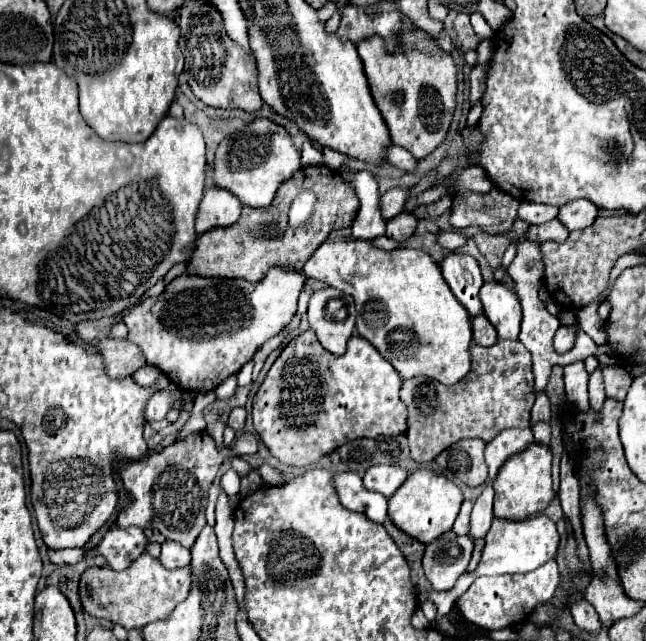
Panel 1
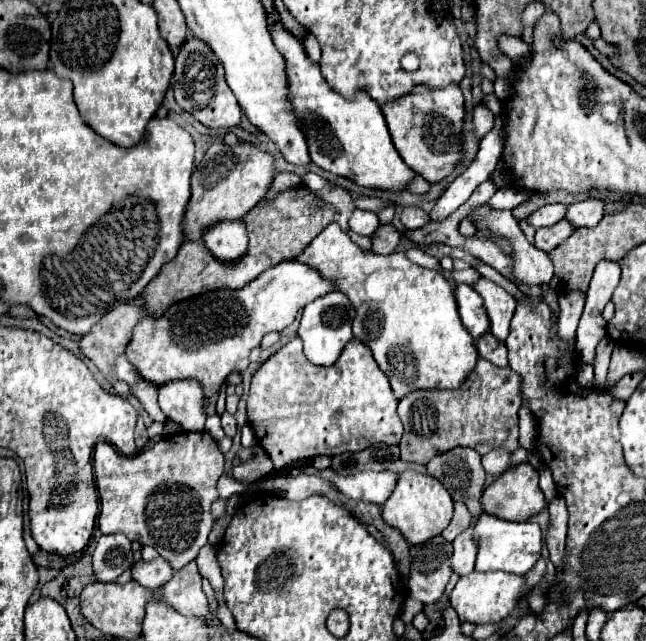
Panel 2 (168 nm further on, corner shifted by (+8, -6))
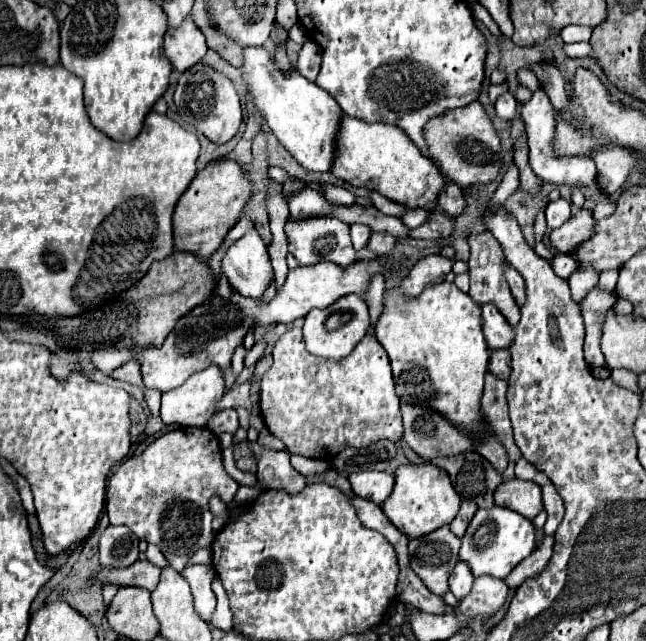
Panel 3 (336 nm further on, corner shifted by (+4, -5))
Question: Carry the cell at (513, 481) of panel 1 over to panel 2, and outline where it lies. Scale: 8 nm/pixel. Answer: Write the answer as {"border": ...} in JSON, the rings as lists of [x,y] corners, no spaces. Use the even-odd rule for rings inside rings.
{"border":[[[530,464],[506,470],[484,490],[482,506],[484,512],[492,516],[526,522],[546,506],[544,494],[538,486],[538,472]]]}

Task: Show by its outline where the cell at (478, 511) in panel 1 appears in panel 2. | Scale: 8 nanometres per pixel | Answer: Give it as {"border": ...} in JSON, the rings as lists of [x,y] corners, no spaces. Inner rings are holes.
{"border":[[[476,516],[472,518],[472,526],[464,530],[452,544],[454,544],[454,554],[452,554],[452,572],[458,576],[468,576],[474,570],[474,560],[476,560],[476,542],[472,540],[472,528],[476,524]]]}

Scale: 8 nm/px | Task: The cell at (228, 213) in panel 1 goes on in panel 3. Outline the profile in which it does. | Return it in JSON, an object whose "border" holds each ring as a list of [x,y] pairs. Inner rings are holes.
{"border":[[[256,229],[230,243],[222,257],[222,275],[246,297],[262,297],[272,281],[266,243]]]}

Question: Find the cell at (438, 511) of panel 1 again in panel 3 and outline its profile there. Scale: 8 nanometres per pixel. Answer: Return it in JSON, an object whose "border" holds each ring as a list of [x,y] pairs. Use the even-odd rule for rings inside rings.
{"border":[[[430,463],[402,465],[396,469],[396,485],[392,495],[382,503],[384,515],[408,537],[422,537],[442,525],[450,525],[460,509],[460,497],[454,491],[448,473]]]}

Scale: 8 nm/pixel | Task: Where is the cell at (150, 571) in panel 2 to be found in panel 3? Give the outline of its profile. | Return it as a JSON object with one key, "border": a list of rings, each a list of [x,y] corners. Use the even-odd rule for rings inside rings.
{"border":[[[136,561],[132,567],[124,567],[122,571],[98,571],[98,579],[102,583],[116,583],[116,585],[134,585],[148,591],[154,591],[160,581],[162,569],[150,561]]]}

